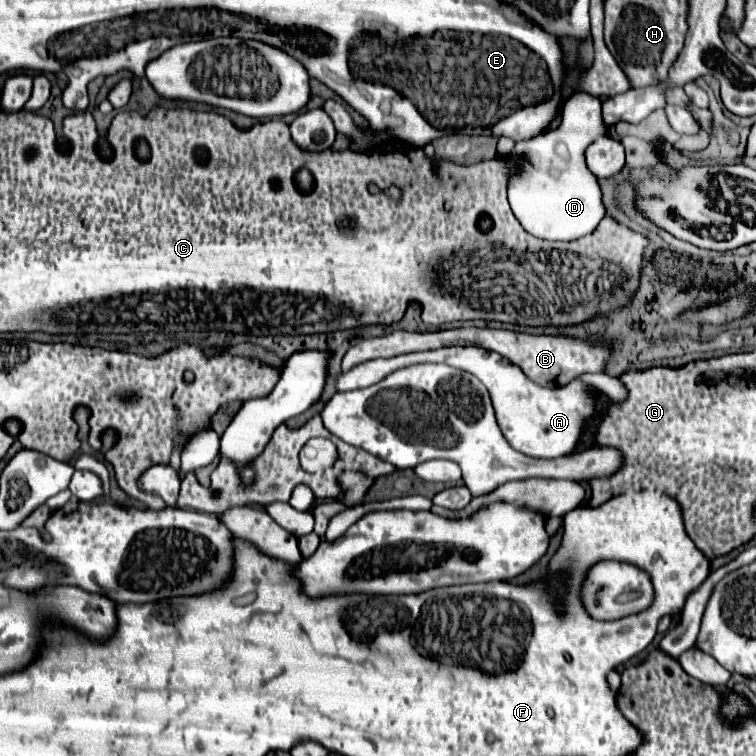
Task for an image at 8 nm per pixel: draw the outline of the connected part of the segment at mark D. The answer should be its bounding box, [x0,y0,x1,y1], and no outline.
[507,92,607,240]

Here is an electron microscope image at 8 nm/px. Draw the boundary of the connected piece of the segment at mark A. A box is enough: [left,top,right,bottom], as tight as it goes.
[337,346,599,458]

